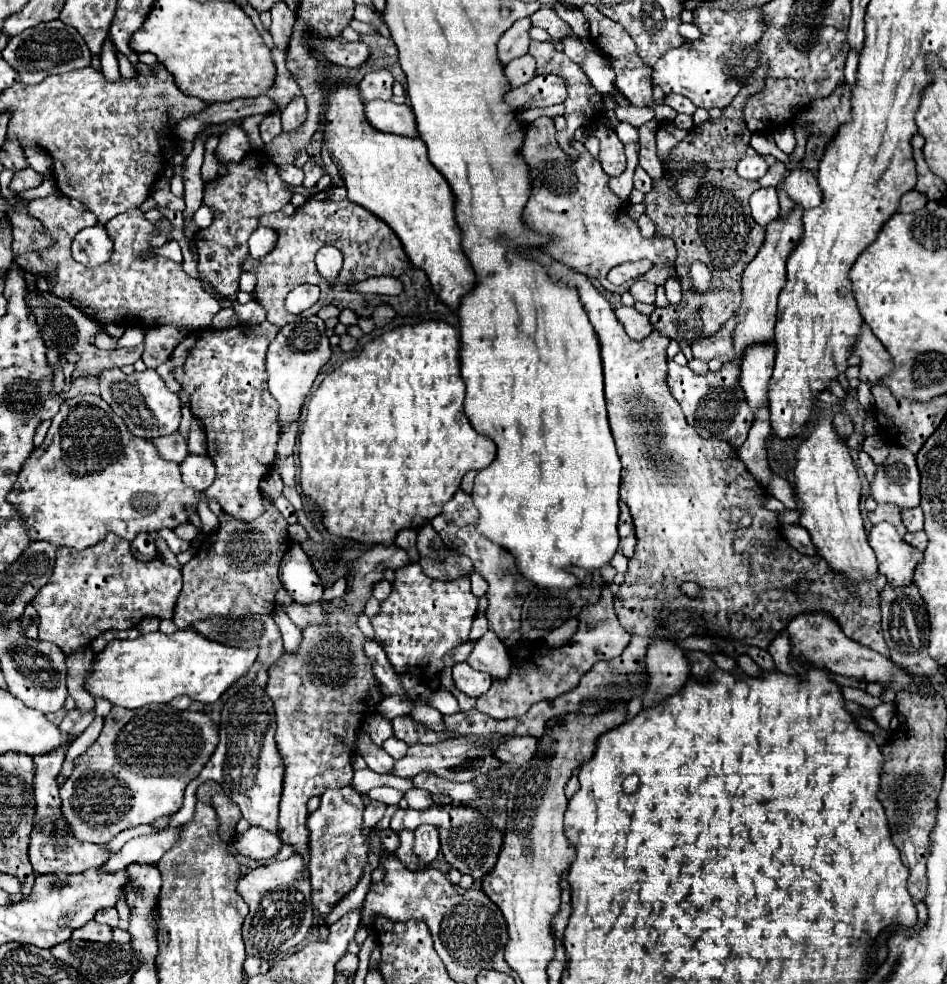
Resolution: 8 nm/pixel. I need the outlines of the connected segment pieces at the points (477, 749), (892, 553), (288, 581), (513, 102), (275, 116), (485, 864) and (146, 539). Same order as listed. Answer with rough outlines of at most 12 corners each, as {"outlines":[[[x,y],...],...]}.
{"outlines":[[[474,736],[414,744],[390,774],[452,782],[498,768]],[[890,522],[874,524],[868,544],[892,586],[912,580],[922,552]],[[298,542],[282,558],[280,580],[294,602],[320,602],[324,584]],[[534,76],[508,90],[504,102],[514,110],[552,106],[566,100],[564,80]],[[266,114],[260,124],[264,144],[272,142],[280,132],[280,114]],[[468,806],[396,810],[394,832],[432,824],[444,858],[480,880],[502,834]],[[138,534],[132,554],[150,562],[156,558],[156,544],[150,534]]]}

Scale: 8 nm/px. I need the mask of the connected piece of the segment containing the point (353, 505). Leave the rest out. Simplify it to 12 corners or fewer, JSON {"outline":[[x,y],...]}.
{"outline":[[442,320],[382,332],[308,400],[300,486],[392,544],[496,444]]}

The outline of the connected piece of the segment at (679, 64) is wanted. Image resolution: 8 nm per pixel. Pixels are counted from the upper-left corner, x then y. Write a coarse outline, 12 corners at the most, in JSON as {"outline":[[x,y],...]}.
{"outline":[[698,8],[702,38],[664,54],[652,86],[726,108],[762,14]]}

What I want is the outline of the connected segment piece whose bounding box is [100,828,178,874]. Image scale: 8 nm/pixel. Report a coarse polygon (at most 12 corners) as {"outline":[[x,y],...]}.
{"outline":[[178,830],[132,838],[104,862],[110,874],[130,864],[156,864]]}

